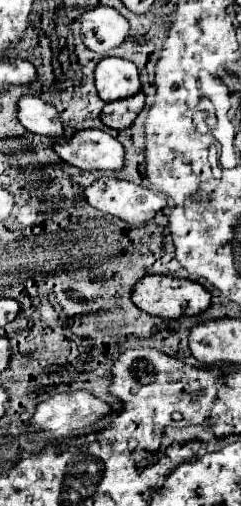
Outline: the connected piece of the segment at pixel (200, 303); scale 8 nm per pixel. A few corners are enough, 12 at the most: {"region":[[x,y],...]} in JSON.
{"region":[[144,275],[132,301],[150,315],[200,315],[210,293],[196,281]]}

